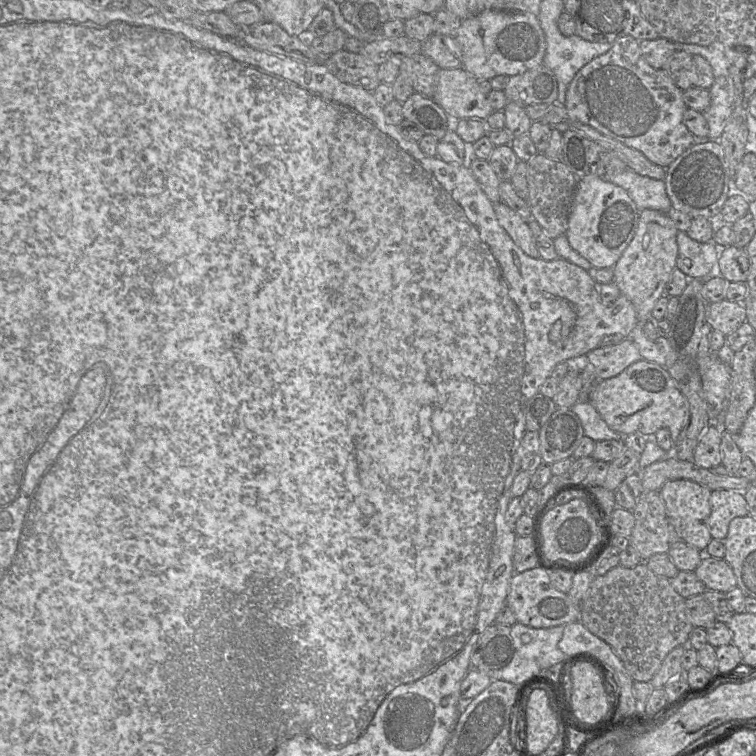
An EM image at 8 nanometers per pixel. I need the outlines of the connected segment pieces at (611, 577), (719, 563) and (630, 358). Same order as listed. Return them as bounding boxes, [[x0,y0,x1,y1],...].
[[579,562,694,682],[694,553,737,593],[586,338,642,381]]

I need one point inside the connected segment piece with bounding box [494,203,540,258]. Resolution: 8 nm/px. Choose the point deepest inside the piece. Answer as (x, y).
(517, 228)

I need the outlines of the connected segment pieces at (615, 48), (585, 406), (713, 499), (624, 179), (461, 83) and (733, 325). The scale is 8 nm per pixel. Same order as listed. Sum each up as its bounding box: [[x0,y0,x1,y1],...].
[[564,35,697,168],[571,401,623,442],[708,490,749,540],[600,169,672,213],[434,67,494,120],[707,299,746,336]]

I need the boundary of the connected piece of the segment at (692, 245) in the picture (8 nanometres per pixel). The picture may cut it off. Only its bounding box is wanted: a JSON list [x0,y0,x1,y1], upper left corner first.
[676,231,721,279]

